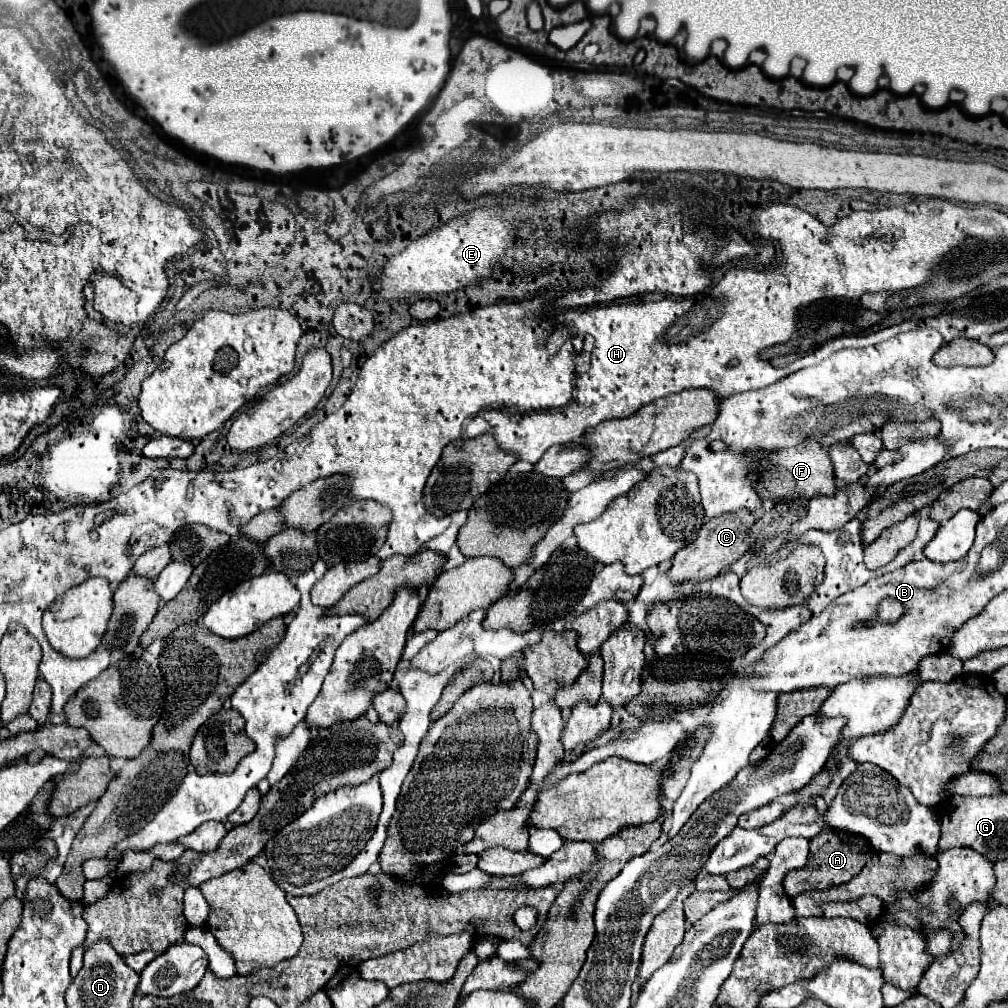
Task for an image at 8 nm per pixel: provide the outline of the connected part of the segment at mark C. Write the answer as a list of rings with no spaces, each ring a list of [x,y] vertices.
[[[736,510],[736,512],[726,512],[722,516],[716,516],[712,520],[708,520],[700,532],[698,532],[698,538],[684,546],[674,562],[672,562],[672,568],[670,568],[670,576],[674,582],[686,582],[686,580],[708,580],[708,578],[714,578],[718,576],[724,568],[728,568],[732,562],[740,560],[752,540],[748,538],[748,530],[752,528],[752,524],[756,522],[754,514],[750,510]]]

